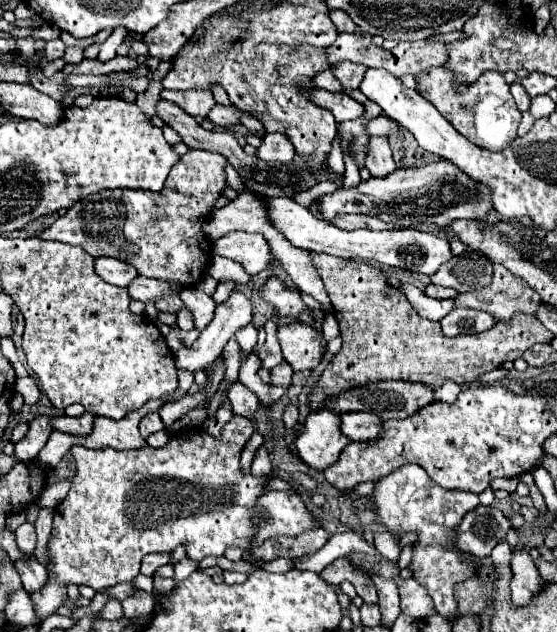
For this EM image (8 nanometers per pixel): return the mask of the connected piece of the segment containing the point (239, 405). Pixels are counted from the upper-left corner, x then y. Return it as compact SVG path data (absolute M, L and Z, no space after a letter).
M233 384L229 388L227 398L229 398L231 406L233 406L233 412L237 412L239 416L251 418L253 412L257 410L257 406L259 406L257 396L247 386L243 386L243 384Z

